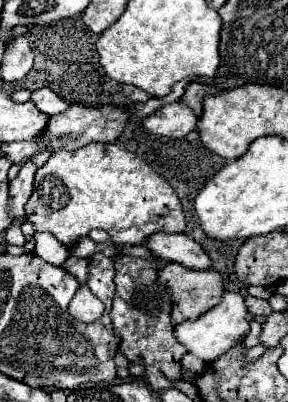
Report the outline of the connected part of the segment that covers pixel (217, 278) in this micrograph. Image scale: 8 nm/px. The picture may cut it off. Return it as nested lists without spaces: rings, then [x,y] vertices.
[[[167,263],[159,271],[159,281],[169,283],[173,289],[173,325],[185,319],[197,319],[211,307],[215,307],[223,293],[223,275],[215,269],[187,269],[179,263]]]

